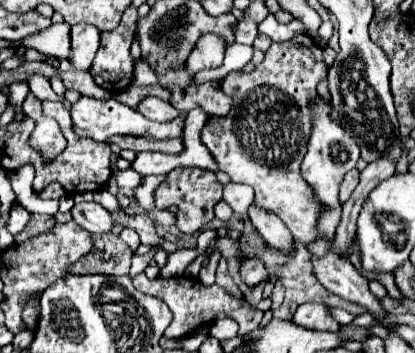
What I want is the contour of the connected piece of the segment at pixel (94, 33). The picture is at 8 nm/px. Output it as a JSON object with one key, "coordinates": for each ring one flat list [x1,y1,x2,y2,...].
{"coordinates":[[74,24,72,26,72,64,76,70,90,70,90,64,100,46,100,30,92,24]]}

